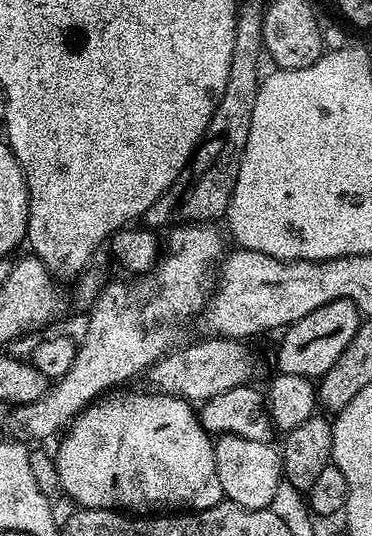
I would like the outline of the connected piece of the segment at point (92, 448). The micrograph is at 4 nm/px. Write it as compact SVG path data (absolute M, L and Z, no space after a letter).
M129 391L126 395L110 394L108 397L98 398L89 404L71 426L64 432L61 444L57 447L57 475L61 478L61 487L66 496L78 508L90 507L104 511L120 511L122 513L161 513L166 509L176 509L181 513L200 513L211 509L216 503L222 502L219 473L215 473L215 453L213 452L214 440L208 431L201 427L198 412L183 399L176 399L173 395L162 395L145 391Z

